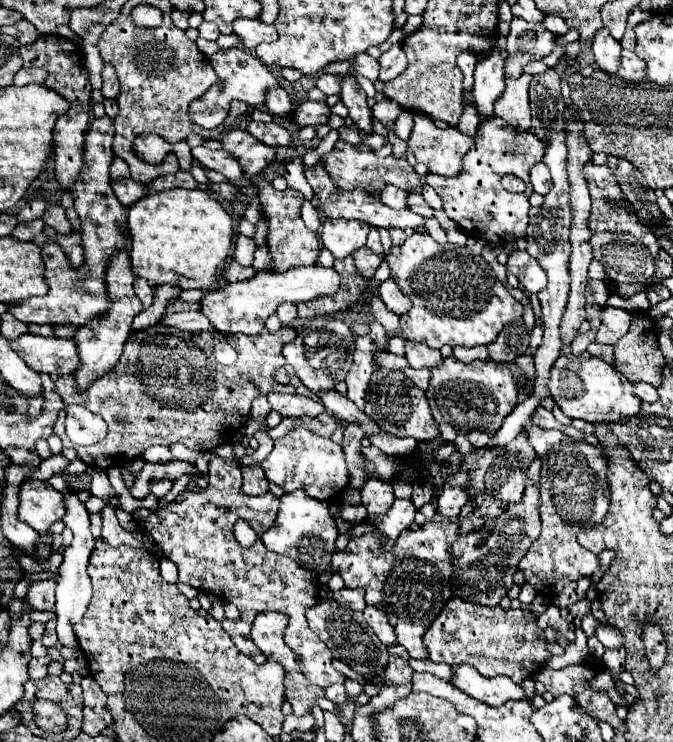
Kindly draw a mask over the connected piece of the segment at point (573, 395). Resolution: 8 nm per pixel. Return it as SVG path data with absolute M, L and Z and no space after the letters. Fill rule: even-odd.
M561 354L549 376L547 384L553 400L559 404L565 416L569 418L581 418L585 422L619 422L621 418L631 418L639 412L639 398L633 396L633 384L617 372L607 362L585 354L585 356L573 356L573 354Z

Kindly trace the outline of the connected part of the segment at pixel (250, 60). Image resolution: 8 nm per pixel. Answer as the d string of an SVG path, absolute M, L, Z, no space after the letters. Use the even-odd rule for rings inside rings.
M227 48L227 50L219 50L217 54L209 56L209 64L213 66L213 70L217 72L219 80L221 80L221 88L217 88L215 92L209 92L201 104L195 104L189 106L189 118L191 122L203 126L203 128L217 128L221 124L221 118L223 118L223 112L227 112L231 100L243 100L247 102L249 106L263 106L263 92L269 88L269 86L277 86L277 78L267 70L267 66L255 58L253 54L249 54L247 50L241 50L241 48ZM207 112L211 112L211 116L207 116Z

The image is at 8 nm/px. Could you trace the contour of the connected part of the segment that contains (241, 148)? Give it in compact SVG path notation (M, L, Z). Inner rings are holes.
M239 128L225 134L221 138L221 146L239 160L243 176L247 180L255 174L261 174L265 170L265 166L269 166L275 160L273 146L265 146L265 144L257 142L255 138L251 138L251 134L247 134L245 130L239 130Z

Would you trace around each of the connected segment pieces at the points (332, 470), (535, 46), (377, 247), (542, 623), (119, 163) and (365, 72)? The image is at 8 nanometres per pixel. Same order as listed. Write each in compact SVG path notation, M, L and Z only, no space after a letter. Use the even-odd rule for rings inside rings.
M303 424L293 426L283 438L275 440L273 452L265 460L265 478L271 484L281 486L285 492L305 490L311 498L321 502L341 496L347 488L347 462L343 458L343 448L329 438L313 434Z
M513 18L511 20L511 32L507 36L507 54L509 58L505 60L505 74L517 78L523 74L523 66L529 64L531 60L541 60L551 54L555 48L555 34L551 34L541 22L527 22L523 18Z
M373 228L373 230L369 232L369 238L367 238L367 248L369 248L369 250L373 250L375 254L379 254L379 256L383 256L383 258L385 258L385 250L383 250L383 246L381 246L381 238L379 238L377 228Z
M553 603L547 608L545 614L541 614L541 616L537 618L537 626L539 626L541 630L553 628L553 630L559 630L559 632L563 632L563 634L569 630L567 620L559 614L559 608Z
M113 158L111 162L111 178L129 178L129 166L121 158Z
M357 54L353 58L353 70L365 78L369 78L371 82L377 80L379 74L379 62L375 58L371 58L369 54Z

